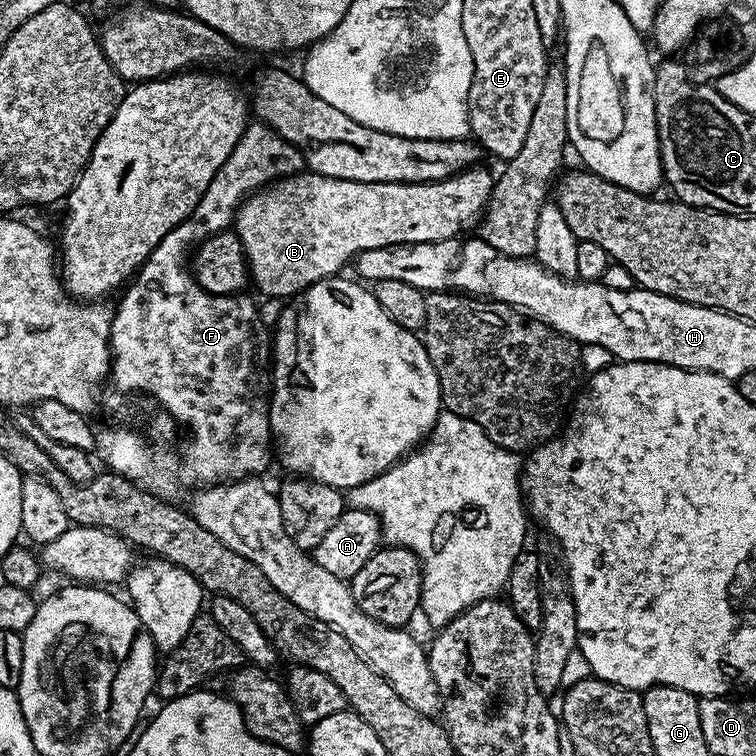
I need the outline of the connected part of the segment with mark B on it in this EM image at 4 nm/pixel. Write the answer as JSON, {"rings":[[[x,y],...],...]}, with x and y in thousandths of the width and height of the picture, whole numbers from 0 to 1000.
{"rings":[[[626,220],[615,228],[606,228],[602,233],[589,238],[577,238],[573,243],[528,243],[526,241],[463,241],[462,238],[448,238],[435,233],[423,233],[419,228],[403,225],[393,228],[390,233],[377,233],[364,241],[348,247],[343,254],[333,255],[321,270],[317,271],[312,290],[310,292],[310,306],[316,312],[323,335],[328,343],[328,357],[331,370],[335,377],[349,385],[348,390],[354,394],[390,394],[397,388],[403,386],[410,377],[422,370],[429,370],[433,365],[443,365],[454,361],[455,348],[470,345],[476,335],[517,323],[557,323],[570,317],[589,317],[597,312],[608,312],[608,302],[619,302],[630,290],[636,290],[638,282],[647,274],[648,261],[653,254],[653,233],[640,224],[640,220]]]}

